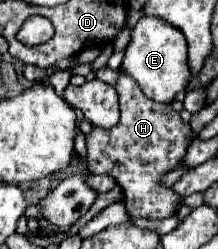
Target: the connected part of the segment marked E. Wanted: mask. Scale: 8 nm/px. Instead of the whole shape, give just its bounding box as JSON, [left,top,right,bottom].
[121,17,191,103]

